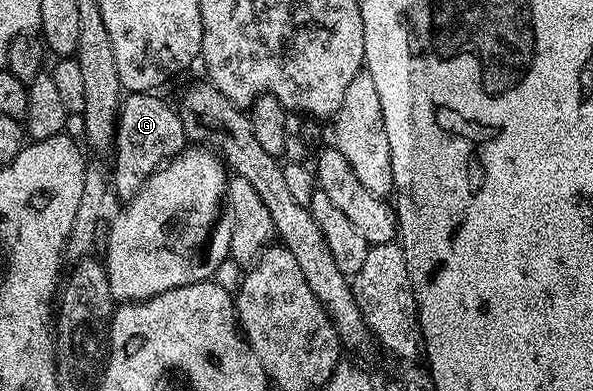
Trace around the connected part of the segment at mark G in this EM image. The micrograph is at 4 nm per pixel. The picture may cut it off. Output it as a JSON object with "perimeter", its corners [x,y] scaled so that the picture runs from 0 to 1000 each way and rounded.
{"perimeter":[[[224,233],[206,246],[191,368],[194,437],[191,427],[184,448],[192,496],[196,488],[202,512],[221,512],[255,445],[317,373],[319,358],[300,281],[265,246],[266,240],[245,233]]]}

